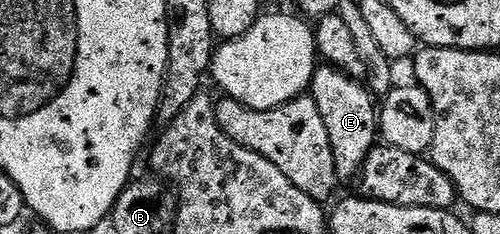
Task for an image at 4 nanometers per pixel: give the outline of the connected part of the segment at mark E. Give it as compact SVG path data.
M321 65L313 73L308 94L313 96L319 117L323 117L323 125L327 125L327 137L331 137L338 180L345 181L352 175L354 178L379 139L379 107L373 92L360 78L350 75L348 71L336 65Z

